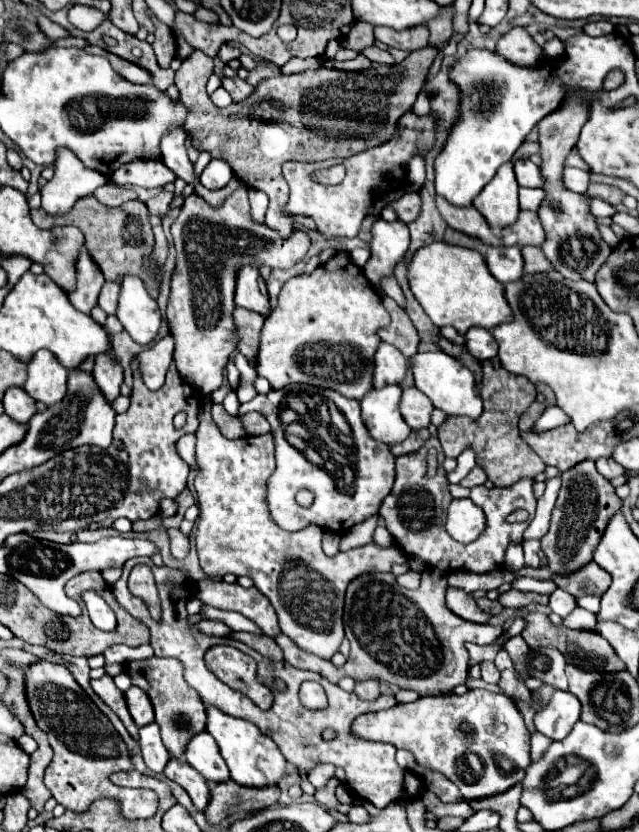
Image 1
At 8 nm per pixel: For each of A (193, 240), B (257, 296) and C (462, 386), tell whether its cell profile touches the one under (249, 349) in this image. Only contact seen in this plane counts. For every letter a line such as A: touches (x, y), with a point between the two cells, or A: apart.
A: touches (236, 328)
B: touches (251, 310)
C: apart

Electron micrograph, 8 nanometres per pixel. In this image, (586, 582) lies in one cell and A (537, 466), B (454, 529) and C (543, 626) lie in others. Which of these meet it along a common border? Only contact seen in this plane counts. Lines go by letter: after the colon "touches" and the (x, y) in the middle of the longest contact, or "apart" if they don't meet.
A: apart
B: apart
C: apart

